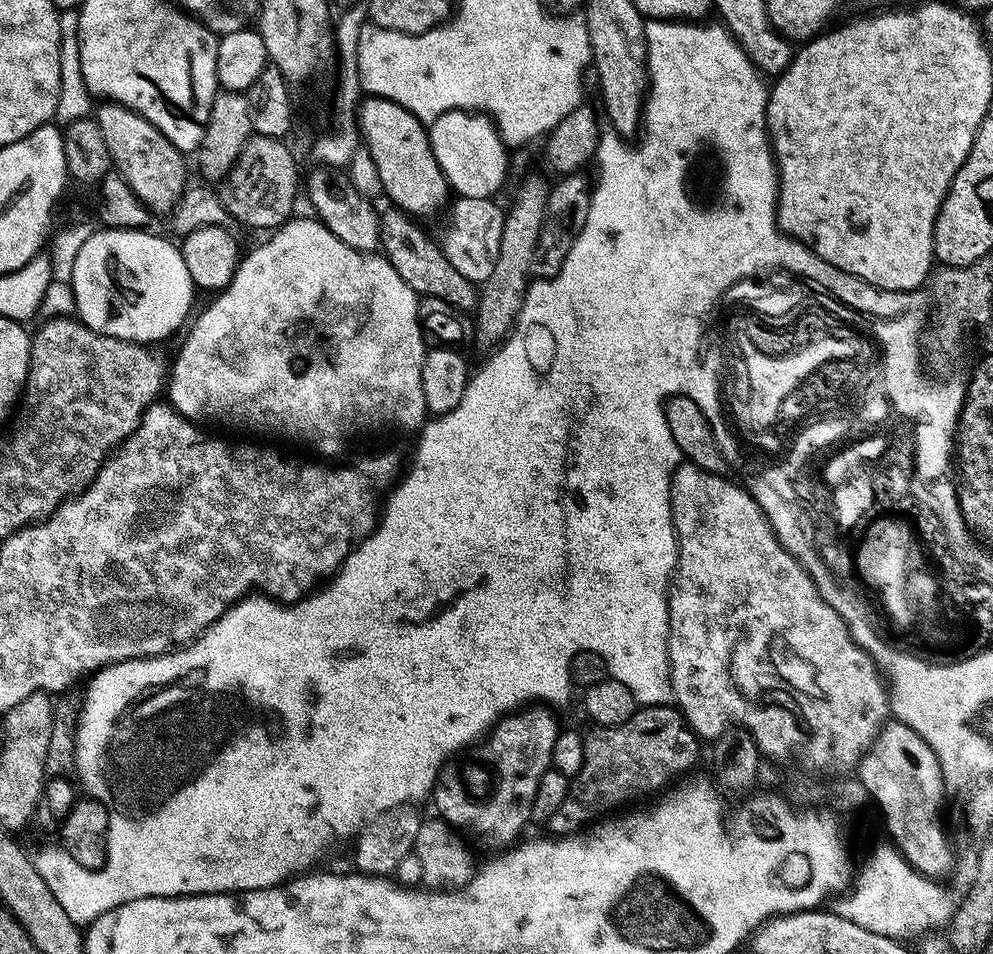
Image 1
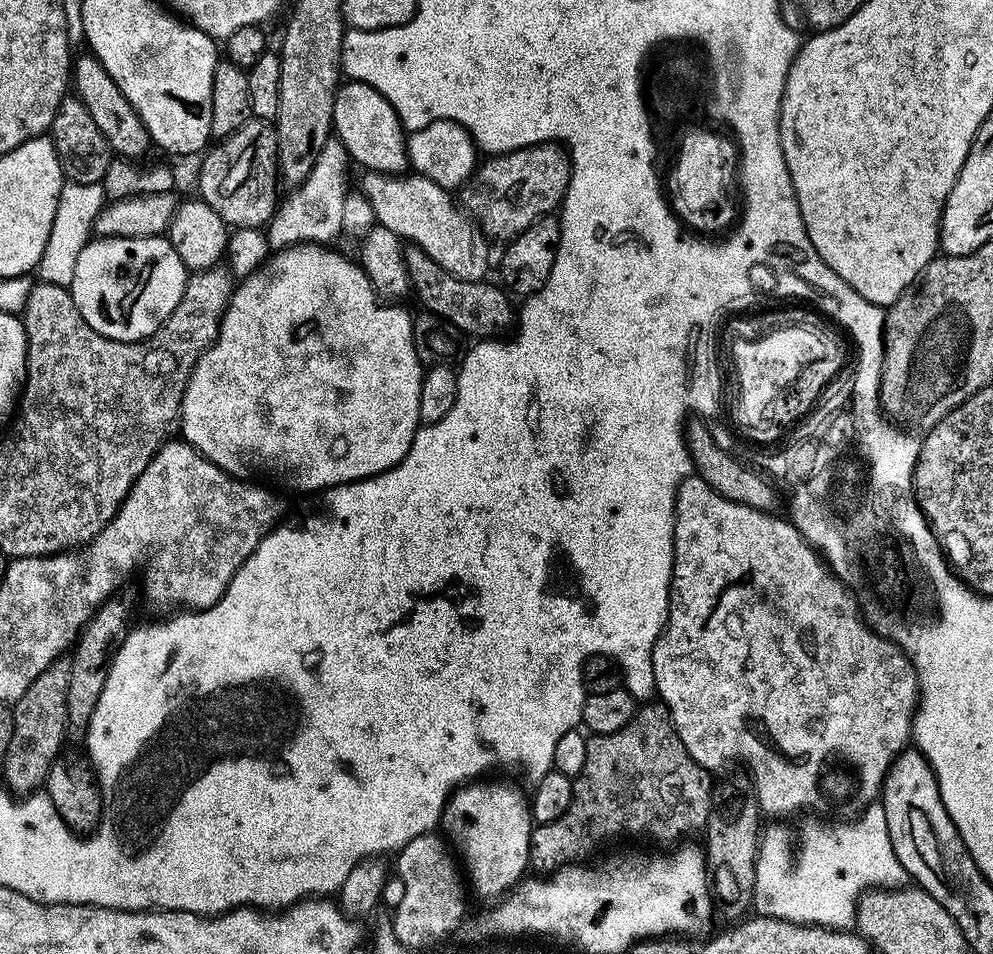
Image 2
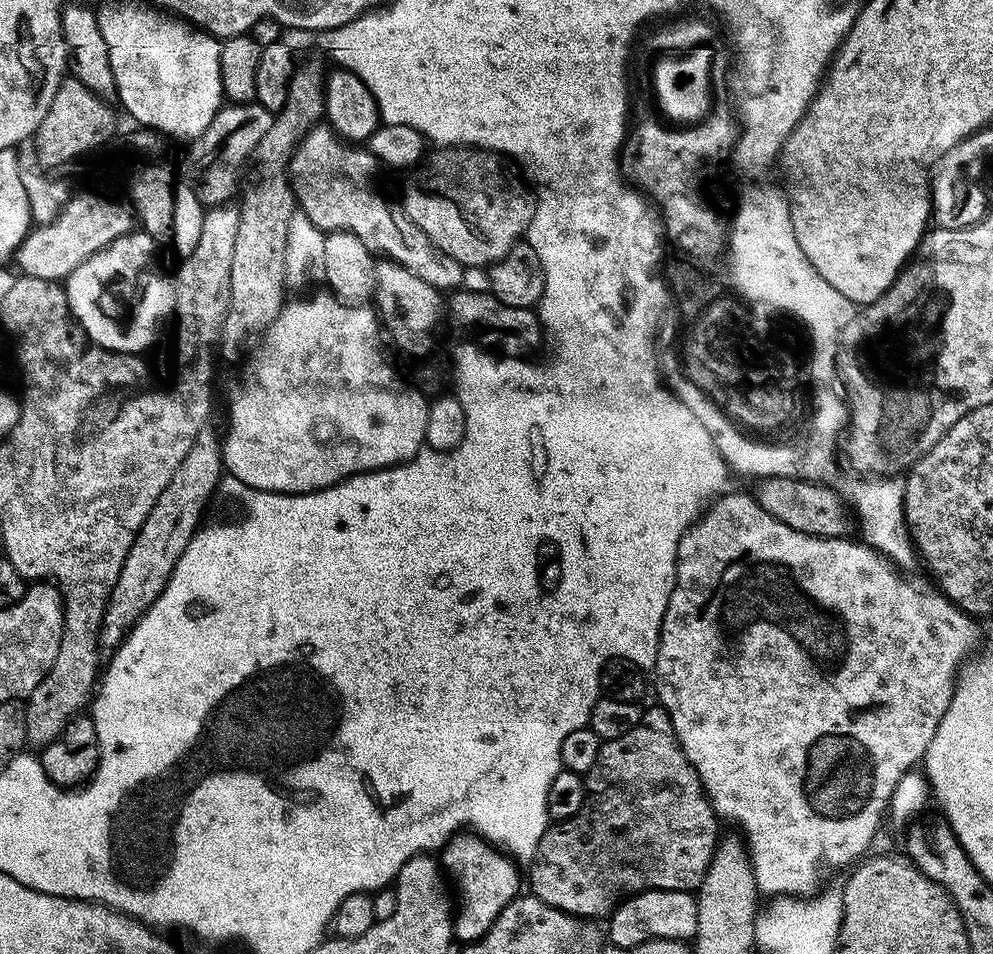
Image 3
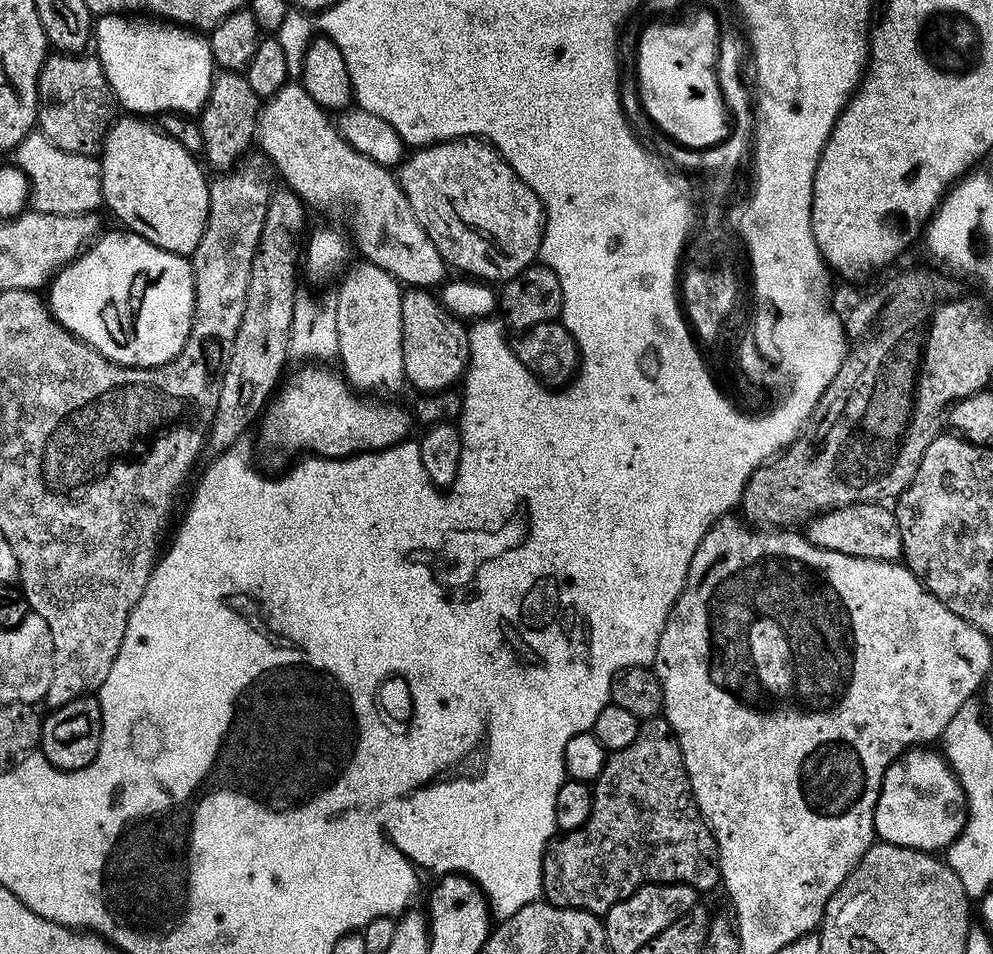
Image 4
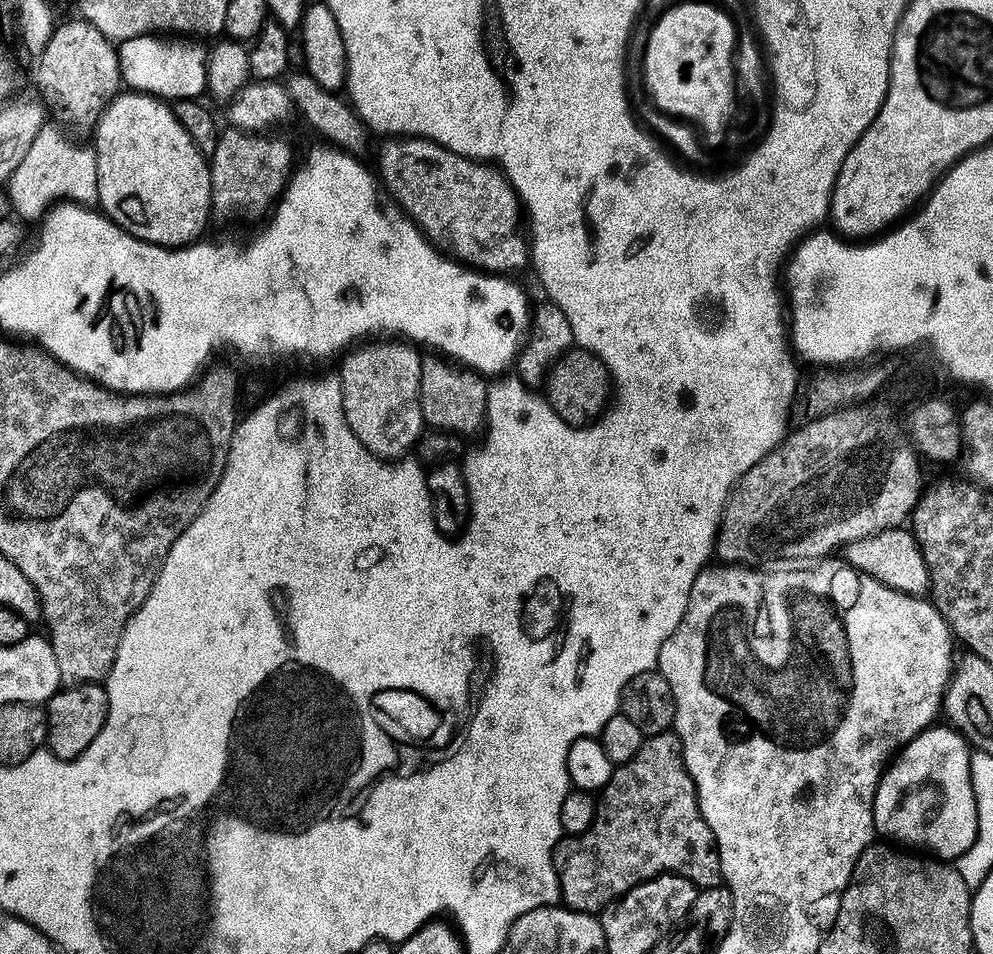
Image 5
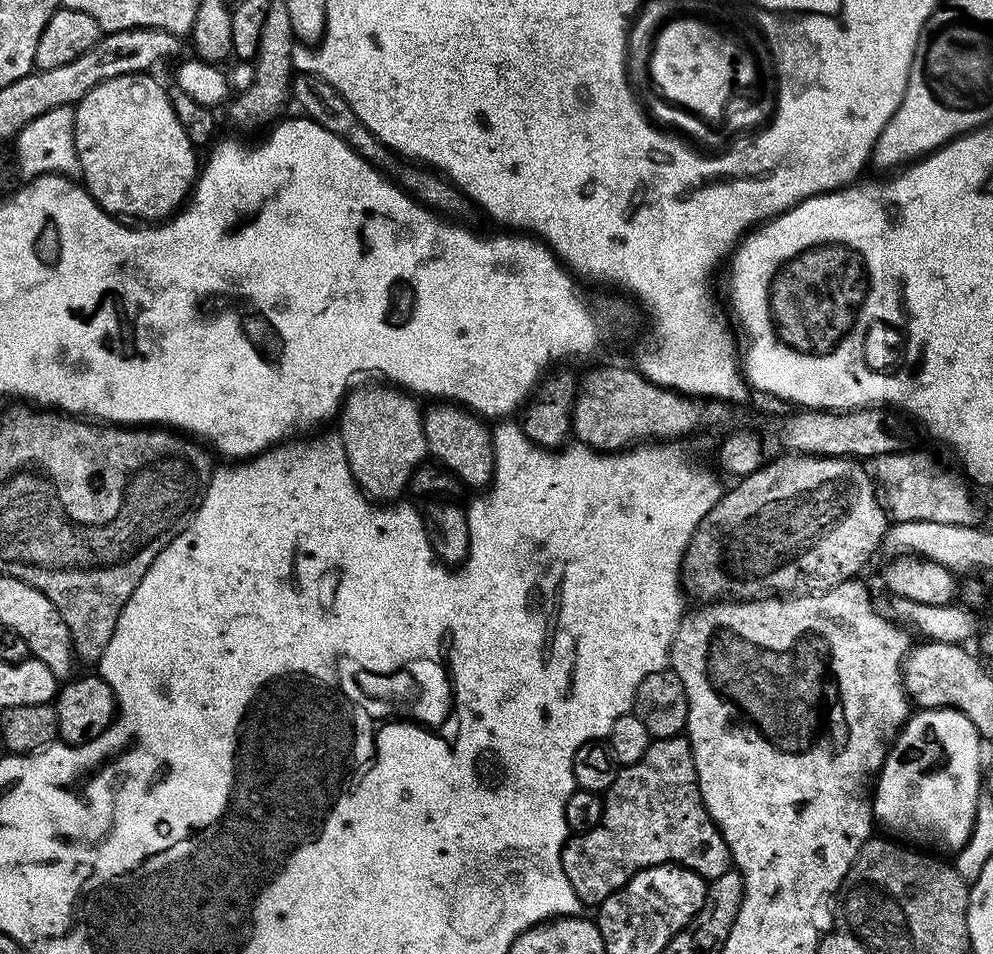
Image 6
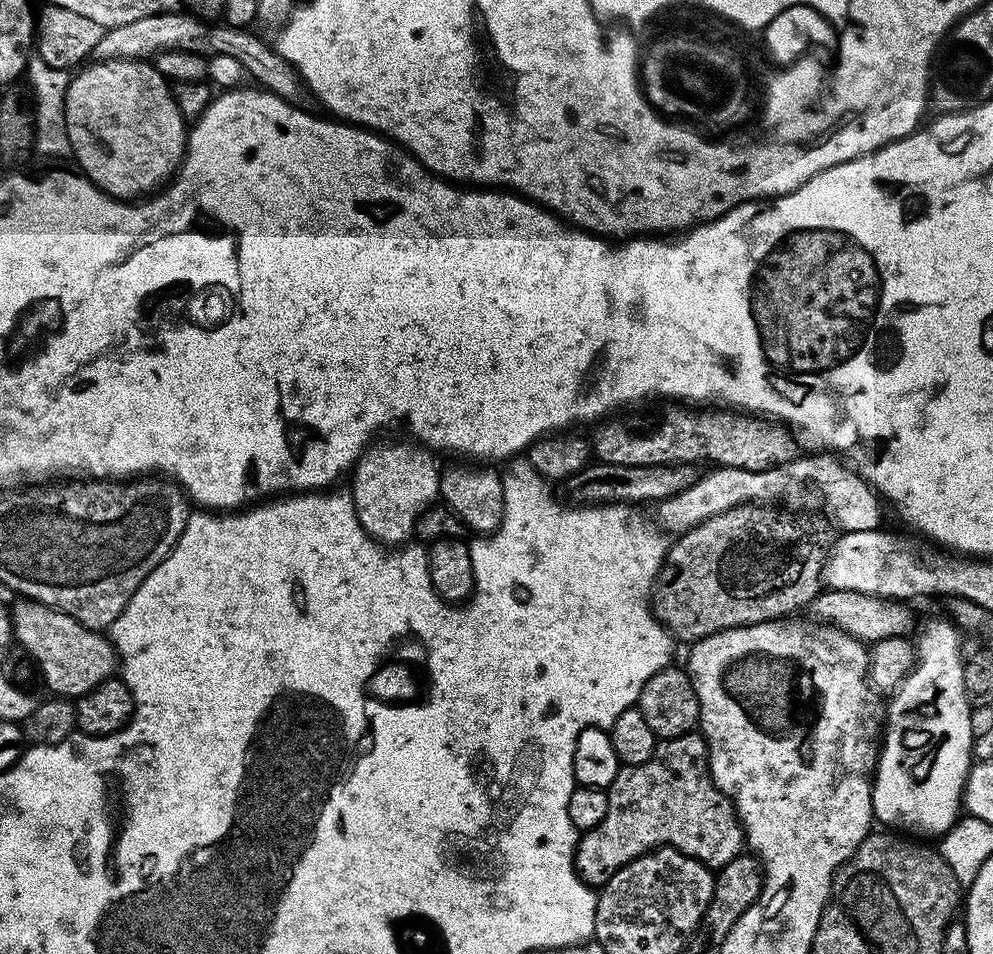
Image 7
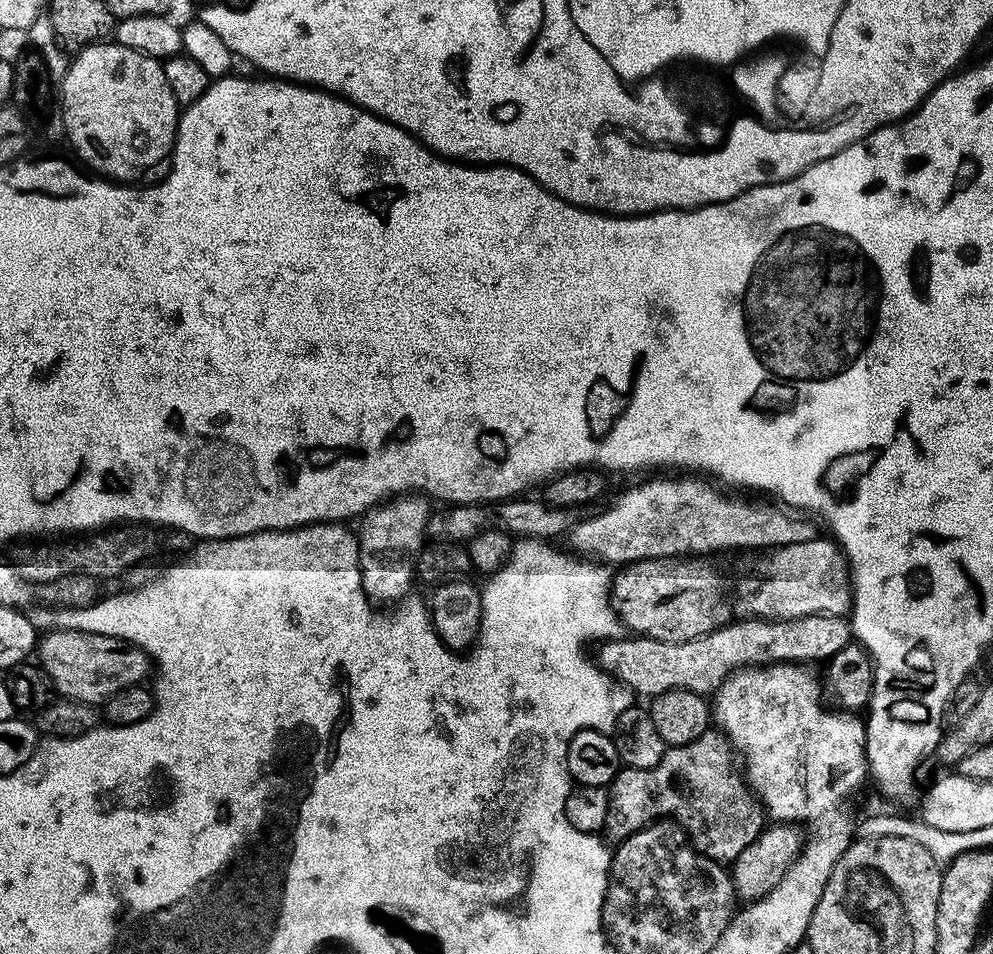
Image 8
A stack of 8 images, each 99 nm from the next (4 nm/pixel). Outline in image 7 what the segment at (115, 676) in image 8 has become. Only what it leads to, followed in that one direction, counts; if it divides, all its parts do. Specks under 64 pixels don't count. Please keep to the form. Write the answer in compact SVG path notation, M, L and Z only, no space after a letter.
M17 599L11 605L12 634L15 643L35 661L39 675L44 675L44 684L49 693L60 698L85 696L103 680L113 679L118 668L116 648L103 631L82 626L70 614L59 612L36 600Z

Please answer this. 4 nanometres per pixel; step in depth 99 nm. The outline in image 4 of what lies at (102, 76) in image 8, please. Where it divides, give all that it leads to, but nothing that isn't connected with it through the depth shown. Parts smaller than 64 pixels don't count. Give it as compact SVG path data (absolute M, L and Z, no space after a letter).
M144 118L124 119L128 120L117 119L109 128L108 139L99 157L103 203L124 223L121 225L135 236L146 238L146 242L176 256L191 257L206 230L209 177L204 177L205 169L196 165L197 157L192 156L186 146L174 142L174 138L160 131L155 123L147 124Z

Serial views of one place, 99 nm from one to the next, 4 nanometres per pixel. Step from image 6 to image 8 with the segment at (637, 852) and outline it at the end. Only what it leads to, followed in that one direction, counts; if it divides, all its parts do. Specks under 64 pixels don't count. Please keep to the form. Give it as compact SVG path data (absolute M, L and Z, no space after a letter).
M709 730L702 734L702 738L694 738L694 742L677 748L669 747L662 754L662 762L658 762L658 766L621 767L619 774L612 780L608 793L610 814L606 814L603 835L612 842L622 841L639 828L645 828L648 824L655 824L657 820L667 818L676 821L684 829L690 843L703 856L728 866L766 827L766 809L756 793L748 787L748 781L738 767L732 743L720 730Z

